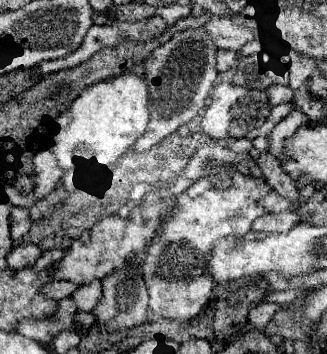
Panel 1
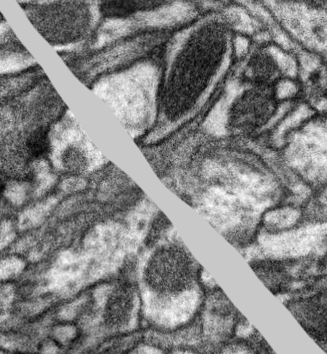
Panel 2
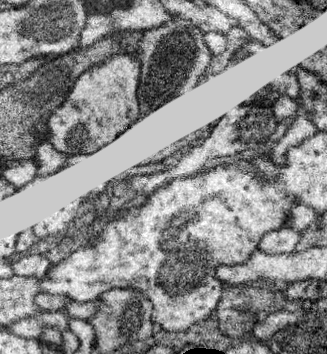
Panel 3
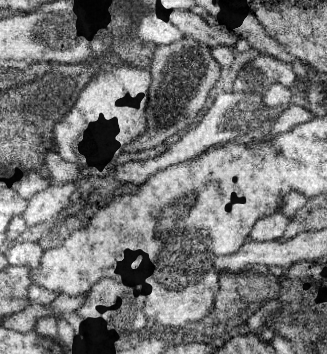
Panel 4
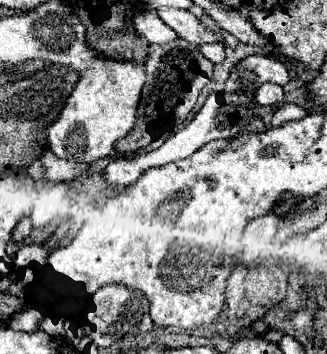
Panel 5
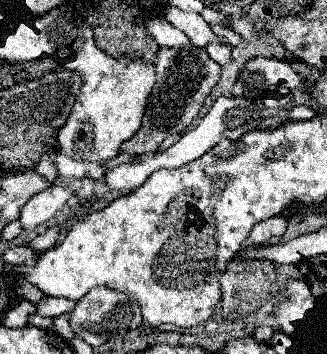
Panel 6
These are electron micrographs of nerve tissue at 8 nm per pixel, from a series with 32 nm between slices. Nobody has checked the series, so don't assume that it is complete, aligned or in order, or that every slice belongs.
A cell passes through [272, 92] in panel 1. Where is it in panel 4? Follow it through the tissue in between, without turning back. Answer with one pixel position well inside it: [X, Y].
[276, 96]

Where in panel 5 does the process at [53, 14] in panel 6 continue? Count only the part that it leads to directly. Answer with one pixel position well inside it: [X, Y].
[103, 108]

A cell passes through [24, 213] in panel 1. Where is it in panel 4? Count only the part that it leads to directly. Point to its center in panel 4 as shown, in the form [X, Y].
[16, 229]

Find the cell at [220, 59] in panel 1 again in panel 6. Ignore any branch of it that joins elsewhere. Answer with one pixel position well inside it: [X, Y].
[222, 53]

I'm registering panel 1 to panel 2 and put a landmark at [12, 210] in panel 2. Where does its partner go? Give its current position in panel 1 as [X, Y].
[23, 201]

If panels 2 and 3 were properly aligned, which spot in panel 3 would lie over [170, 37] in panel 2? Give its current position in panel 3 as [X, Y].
[141, 37]

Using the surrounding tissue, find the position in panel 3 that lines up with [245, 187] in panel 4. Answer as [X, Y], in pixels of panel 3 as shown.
[253, 201]

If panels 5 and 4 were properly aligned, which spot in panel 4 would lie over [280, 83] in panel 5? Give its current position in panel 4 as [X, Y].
[288, 85]

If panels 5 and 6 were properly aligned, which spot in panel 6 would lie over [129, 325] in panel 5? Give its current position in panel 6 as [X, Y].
[121, 323]

